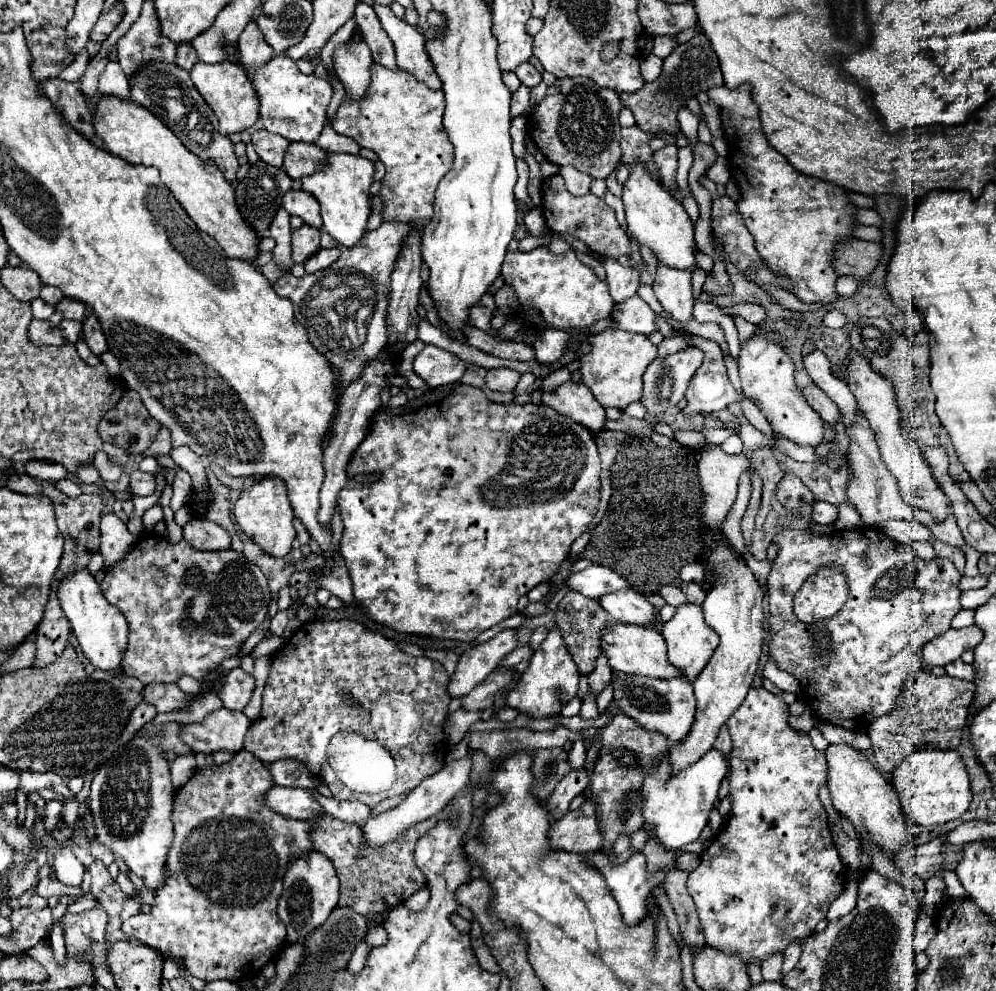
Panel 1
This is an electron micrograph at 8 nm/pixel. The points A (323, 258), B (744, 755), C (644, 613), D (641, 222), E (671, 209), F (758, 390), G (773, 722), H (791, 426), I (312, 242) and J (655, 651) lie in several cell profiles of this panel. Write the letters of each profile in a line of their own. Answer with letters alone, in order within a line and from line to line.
A
B G
C
D E
F H
I
J

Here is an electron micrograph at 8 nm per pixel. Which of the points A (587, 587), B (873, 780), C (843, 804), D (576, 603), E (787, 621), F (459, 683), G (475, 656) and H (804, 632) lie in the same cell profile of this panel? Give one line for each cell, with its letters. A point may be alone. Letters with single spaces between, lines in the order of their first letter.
A
B C
D
E H
F G

